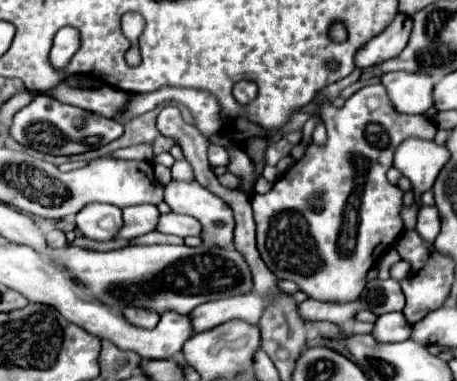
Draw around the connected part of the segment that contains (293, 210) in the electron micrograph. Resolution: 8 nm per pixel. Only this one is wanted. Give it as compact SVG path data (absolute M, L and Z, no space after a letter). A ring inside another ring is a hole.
M382 84L364 86L352 94L342 108L336 108L326 96L318 94L318 114L326 126L326 142L318 146L310 142L304 158L296 161L292 168L276 180L270 192L254 194L252 210L256 222L256 244L266 266L278 278L296 282L308 298L346 304L360 298L360 292L366 286L368 270L376 266L380 254L384 254L404 230L402 218L398 214L402 206L402 190L386 180L386 170L392 166L392 154L404 138L416 136L432 140L436 134L436 124L422 116L398 114L394 106L390 106ZM287 210L284 222L284 218L278 218L278 214ZM266 238L280 240L278 248L266 248Z

